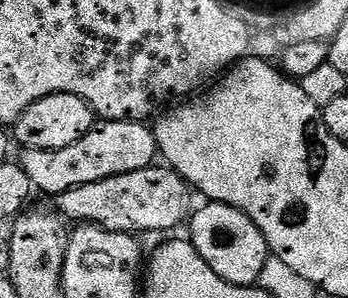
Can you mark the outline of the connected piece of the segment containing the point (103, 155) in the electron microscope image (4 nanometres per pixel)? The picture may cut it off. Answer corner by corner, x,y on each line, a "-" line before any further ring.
99,121
76,144
55,150
21,151
20,165
28,172
28,180
35,191
57,196
96,180
108,180
124,172
140,172
140,168
155,165
159,157
154,131
146,122

